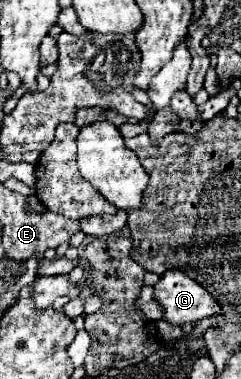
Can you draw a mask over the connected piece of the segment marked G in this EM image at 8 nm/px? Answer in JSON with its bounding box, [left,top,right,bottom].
[154,270,222,324]

